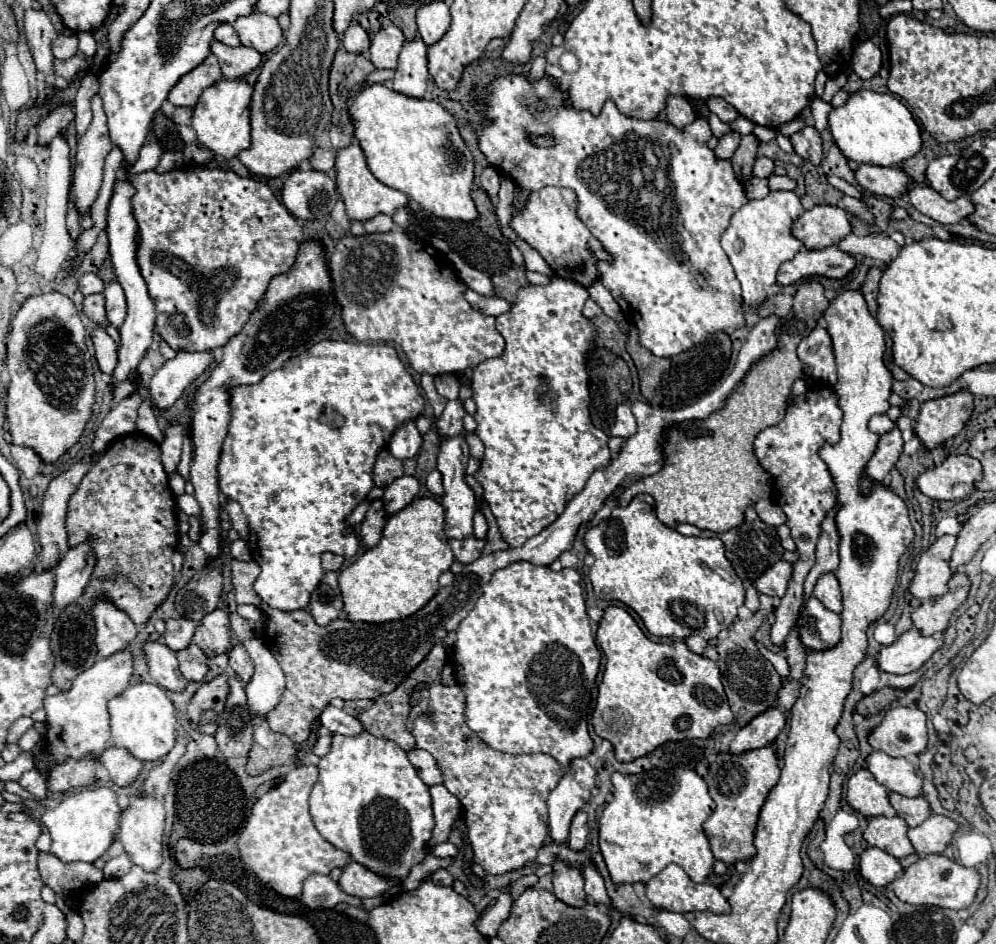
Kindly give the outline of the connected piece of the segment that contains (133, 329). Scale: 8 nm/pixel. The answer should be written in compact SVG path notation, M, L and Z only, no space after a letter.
M116 181L114 185L114 195L108 207L108 239L110 239L110 257L114 263L114 271L118 277L118 283L126 291L126 301L128 301L128 315L124 325L120 327L120 347L118 347L118 365L112 373L112 387L118 387L122 381L126 381L140 365L144 353L152 345L154 337L154 303L148 295L146 283L140 275L138 263L136 263L136 245L138 245L138 225L132 217L132 207L130 207L130 197L134 195L134 187L130 181Z

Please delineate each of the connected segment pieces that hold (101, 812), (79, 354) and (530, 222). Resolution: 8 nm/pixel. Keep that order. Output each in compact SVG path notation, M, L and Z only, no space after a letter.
M142 761L142 769L136 775L136 779L130 785L116 785L110 779L108 769L99 762L96 781L86 791L80 793L72 793L68 795L64 801L58 803L58 807L48 809L42 815L42 823L46 825L50 837L52 837L52 847L50 853L54 853L56 857L60 857L62 861L70 863L70 861L86 861L86 863L94 863L98 857L102 857L108 847L112 845L116 833L118 833L118 823L120 823L120 809L124 810L128 807L128 797L134 793L142 793L142 785L150 773L152 767L158 765L158 761Z
M54 291L26 299L12 319L6 345L6 367L10 373L8 431L14 445L30 447L44 463L56 463L76 445L92 415L94 377L84 333L76 305Z
M544 187L542 191L530 193L524 209L516 209L512 213L512 221L510 221L510 229L522 239L526 241L532 249L536 249L544 261L552 267L552 271L558 277L564 279L574 279L576 283L580 283L582 287L590 287L596 279L598 279L598 263L606 261L612 263L610 253L602 251L602 243L598 243L598 239L594 239L594 235L590 235L588 227L578 219L578 197L574 195L574 191L570 191L570 187Z

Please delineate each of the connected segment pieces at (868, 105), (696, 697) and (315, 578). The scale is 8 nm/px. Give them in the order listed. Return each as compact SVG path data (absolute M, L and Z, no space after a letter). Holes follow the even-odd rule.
M856 91L846 105L830 111L830 131L842 155L856 163L872 163L882 167L898 165L920 151L920 129L908 107L890 93Z
M614 605L604 611L604 617L596 631L596 639L606 655L606 671L598 685L598 701L592 713L592 725L598 737L612 743L618 761L628 763L646 757L666 741L706 739L718 725L732 723L732 711L722 687L718 665L708 657L688 651L684 641L676 641L670 645L650 641L636 625L632 615L626 609Z
M320 341L320 343L312 345L308 351L304 351L302 355L298 355L294 359L288 359L282 369L270 371L260 383L256 383L256 385L234 385L234 387L230 387L228 393L230 393L230 411L232 411L230 415L232 415L232 419L230 419L230 427L228 427L228 437L226 437L224 447L222 447L220 465L218 465L220 491L228 499L236 501L242 507L242 513L248 519L248 525L250 525L248 547L250 547L250 553L252 553L254 561L262 569L262 573L254 581L254 591L260 595L260 599L268 607L274 607L274 609L280 609L280 611L306 609L308 603L310 603L312 591L320 585L320 579L324 577L324 569L320 565L320 555L324 551L330 551L330 553L336 553L336 555L352 557L358 549L358 539L354 537L354 531L344 525L344 519L354 511L354 507L358 503L362 503L362 499L366 499L368 491L374 487L372 467L374 467L374 459L376 459L378 451L388 445L396 427L424 415L426 399L422 395L420 385L414 381L410 369L398 357L398 353L392 345L386 345L386 343L376 343L376 345L374 343L348 343L348 341ZM336 413L342 417L342 425L338 429L336 429Z

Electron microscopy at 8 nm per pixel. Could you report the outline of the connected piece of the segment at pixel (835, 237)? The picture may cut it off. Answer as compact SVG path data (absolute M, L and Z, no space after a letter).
M816 205L804 211L792 225L792 235L802 241L806 249L826 249L850 233L848 213L834 205Z

